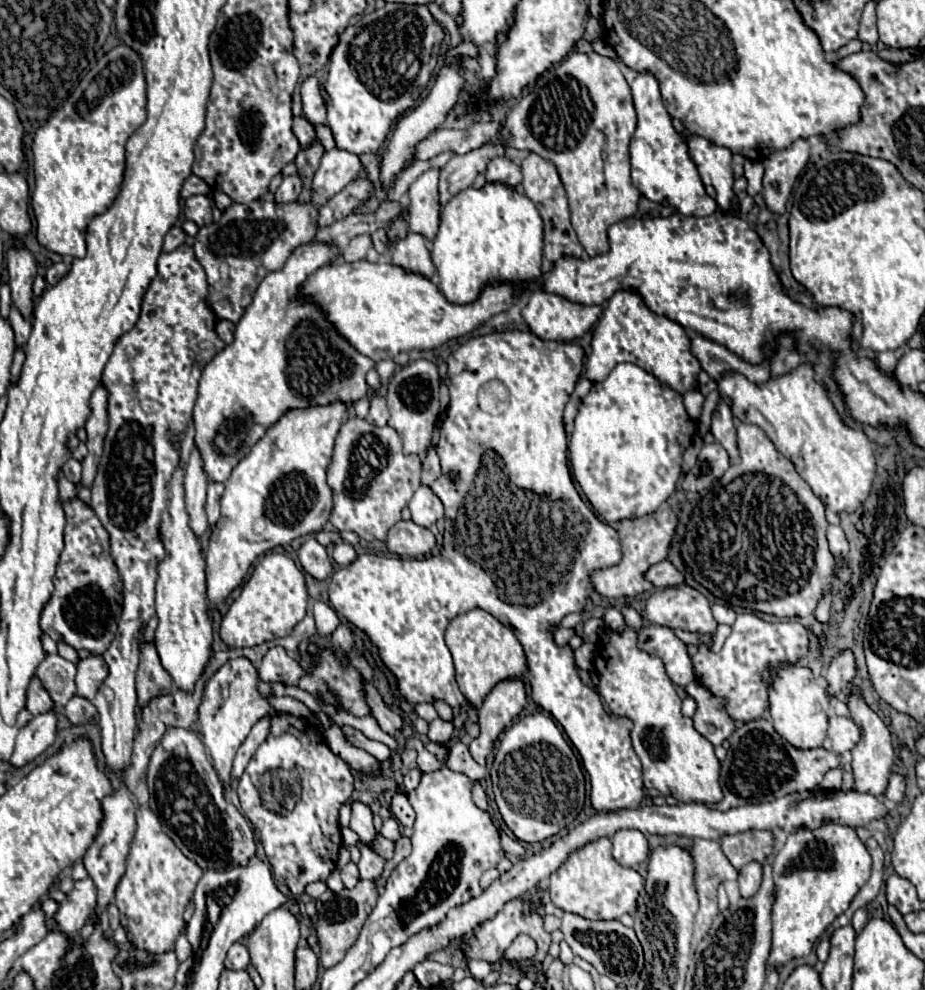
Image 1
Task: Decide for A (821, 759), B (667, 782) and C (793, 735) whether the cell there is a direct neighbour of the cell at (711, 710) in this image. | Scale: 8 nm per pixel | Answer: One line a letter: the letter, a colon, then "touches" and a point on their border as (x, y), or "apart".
A: touches (733, 731)
B: touches (701, 734)
C: apart

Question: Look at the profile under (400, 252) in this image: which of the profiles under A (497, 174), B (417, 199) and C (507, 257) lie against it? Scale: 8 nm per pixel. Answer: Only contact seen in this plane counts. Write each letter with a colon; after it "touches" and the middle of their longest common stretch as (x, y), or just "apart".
A: apart
B: touches (420, 233)
C: touches (431, 259)

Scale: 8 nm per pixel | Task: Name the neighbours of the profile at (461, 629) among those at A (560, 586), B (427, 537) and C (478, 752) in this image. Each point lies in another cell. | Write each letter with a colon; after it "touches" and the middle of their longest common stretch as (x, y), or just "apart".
A: touches (452, 656)
B: apart
C: touches (495, 685)

